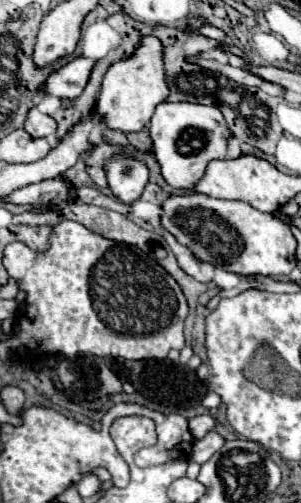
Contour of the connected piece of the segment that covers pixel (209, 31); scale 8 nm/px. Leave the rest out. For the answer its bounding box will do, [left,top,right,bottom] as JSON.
[197,24,227,42]

